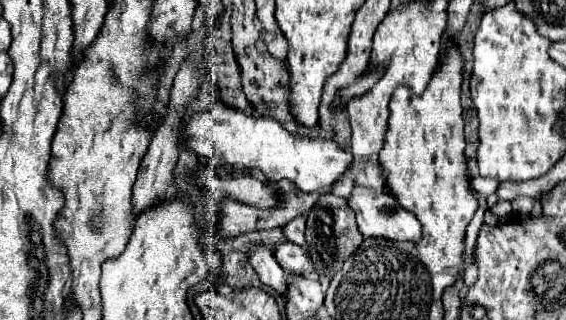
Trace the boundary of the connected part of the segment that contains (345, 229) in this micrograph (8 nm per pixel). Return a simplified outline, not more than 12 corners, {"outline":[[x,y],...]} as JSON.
{"outline":[[322,193],[306,221],[316,271],[332,279],[360,247],[346,199]]}

